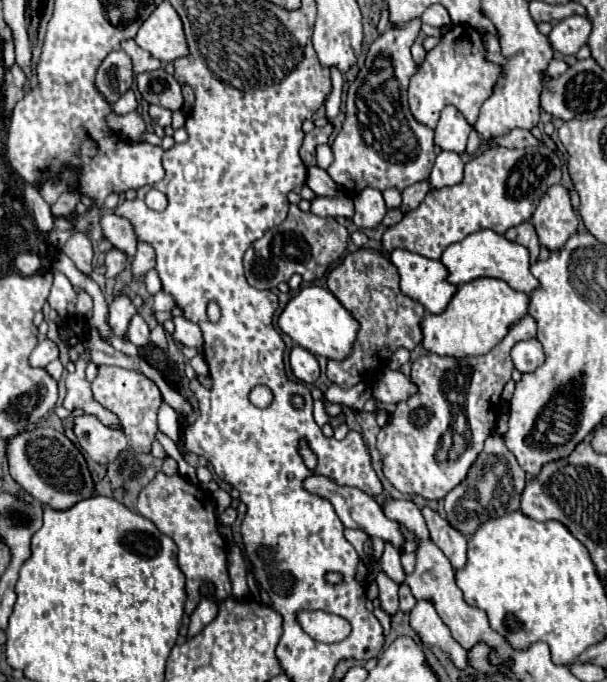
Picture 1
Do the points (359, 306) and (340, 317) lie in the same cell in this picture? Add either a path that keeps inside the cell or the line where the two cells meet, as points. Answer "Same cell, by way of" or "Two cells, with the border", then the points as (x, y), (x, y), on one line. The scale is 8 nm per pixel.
Two cells, with the border (327, 289), (340, 300), (344, 308), (347, 308), (359, 322), (358, 335), (353, 345), (352, 355), (348, 356), (345, 360), (328, 360)

